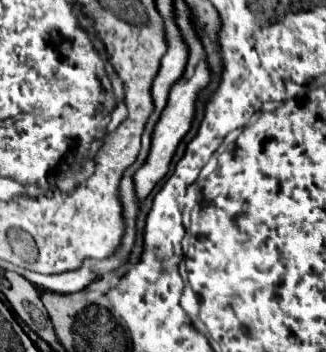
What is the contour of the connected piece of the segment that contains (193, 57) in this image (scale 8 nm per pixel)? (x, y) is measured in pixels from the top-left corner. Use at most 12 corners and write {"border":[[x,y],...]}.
{"border":[[189,34],[183,76],[171,86],[145,164],[133,174],[141,202],[167,174],[189,132],[197,92],[209,84],[203,48]]}

